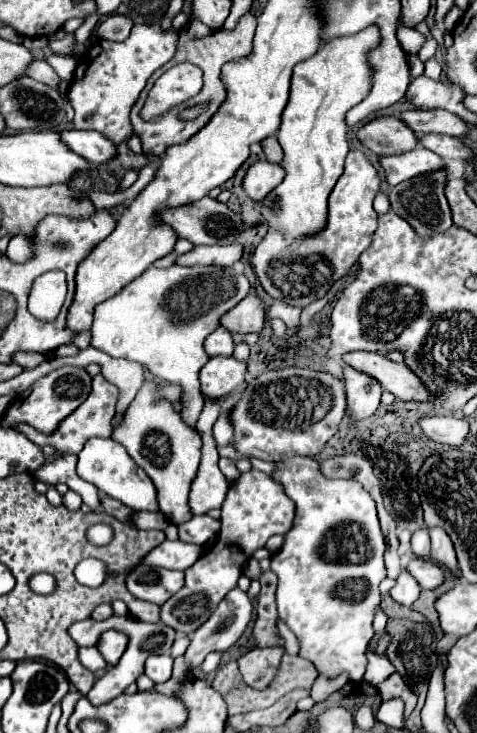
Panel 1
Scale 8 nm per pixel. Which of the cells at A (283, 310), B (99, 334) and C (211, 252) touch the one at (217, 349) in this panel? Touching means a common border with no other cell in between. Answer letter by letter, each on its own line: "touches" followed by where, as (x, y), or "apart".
A: apart
B: touches (206, 338)
C: apart

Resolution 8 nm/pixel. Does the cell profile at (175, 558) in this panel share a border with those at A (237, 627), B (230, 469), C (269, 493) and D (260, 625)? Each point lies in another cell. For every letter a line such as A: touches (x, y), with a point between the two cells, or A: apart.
A: apart
B: apart
C: touches (195, 561)
D: apart

